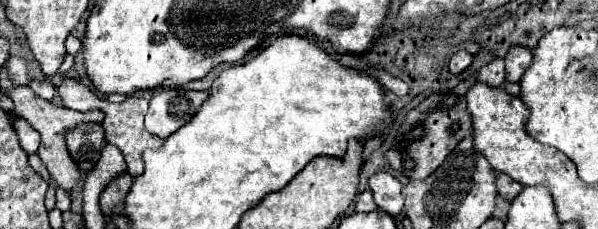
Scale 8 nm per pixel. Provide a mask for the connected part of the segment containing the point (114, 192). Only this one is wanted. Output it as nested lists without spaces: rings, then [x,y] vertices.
[[[123,173],[123,175],[115,177],[115,181],[111,181],[101,193],[101,211],[103,213],[113,213],[113,207],[117,203],[121,203],[125,199],[125,195],[129,193],[131,183],[133,183],[133,177],[129,173]]]

